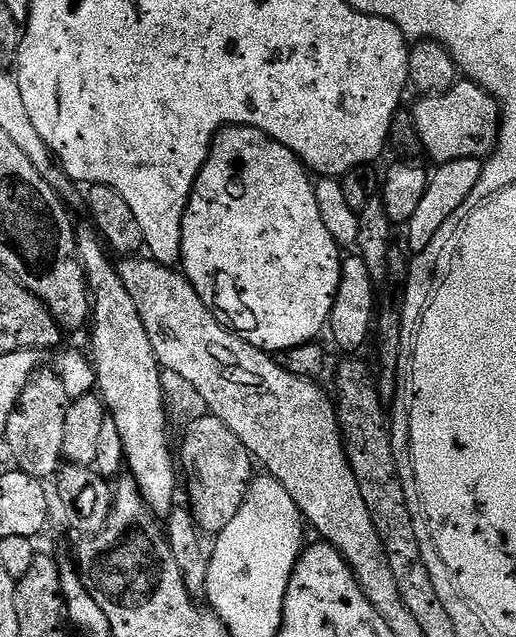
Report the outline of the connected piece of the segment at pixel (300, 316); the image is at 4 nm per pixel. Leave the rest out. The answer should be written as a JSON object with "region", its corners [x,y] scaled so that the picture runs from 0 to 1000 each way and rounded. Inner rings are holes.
{"region":[[[432,199],[421,207],[413,226],[405,229],[405,245],[378,284],[372,303],[366,305],[366,320],[359,323],[359,339],[351,349],[351,410],[355,430],[366,440],[378,460],[413,493],[446,520],[477,532],[488,545],[500,545],[516,554],[535,554],[548,548],[564,548],[572,542],[605,538],[614,524],[632,518],[638,493],[649,479],[649,466],[661,440],[661,414],[665,411],[663,389],[634,366],[634,353],[626,353],[626,341],[618,336],[618,316],[610,316],[609,283],[589,256],[556,228],[533,221],[517,209],[492,199]]]}

